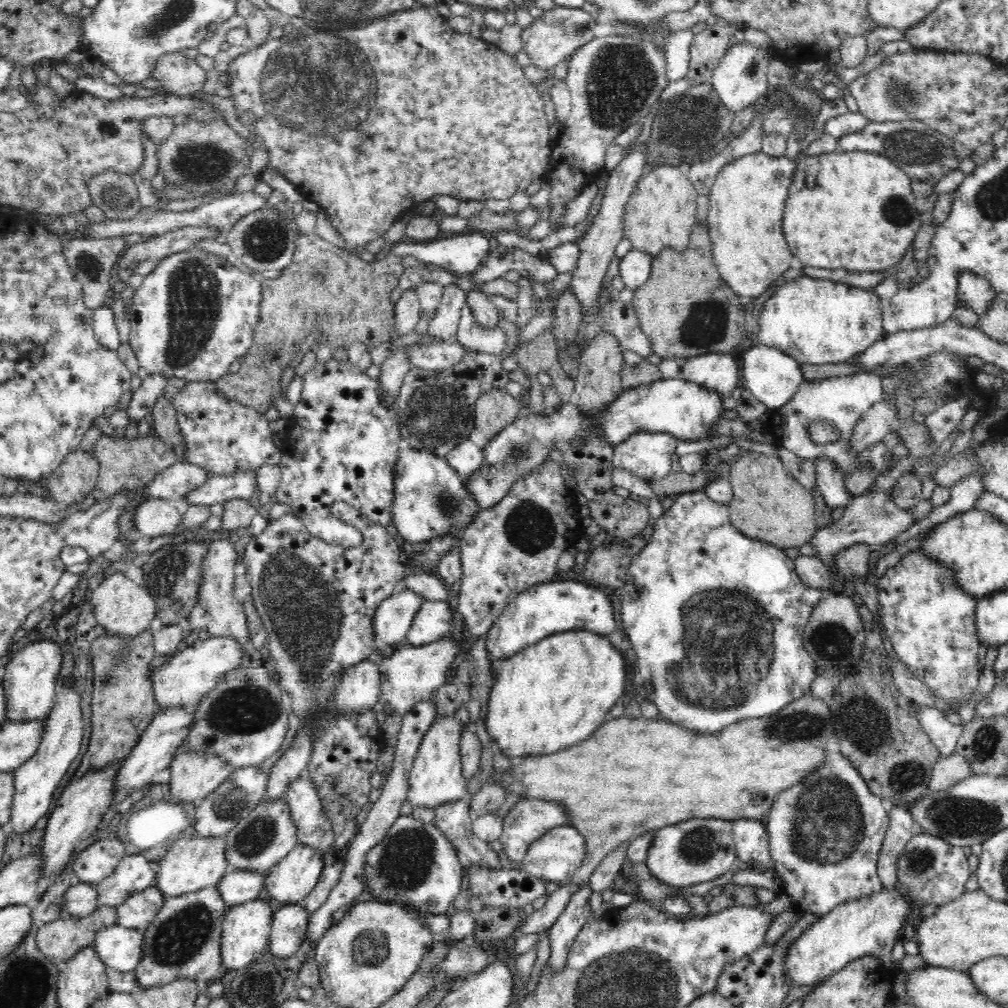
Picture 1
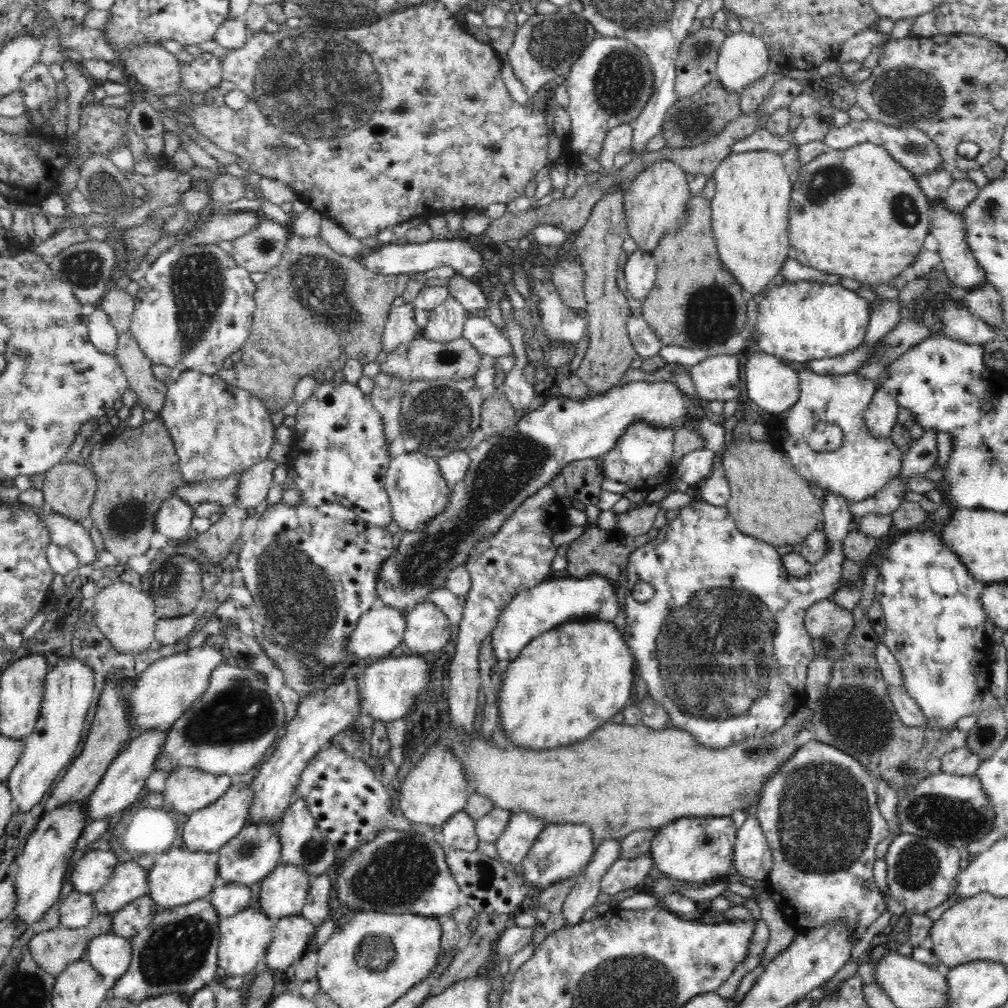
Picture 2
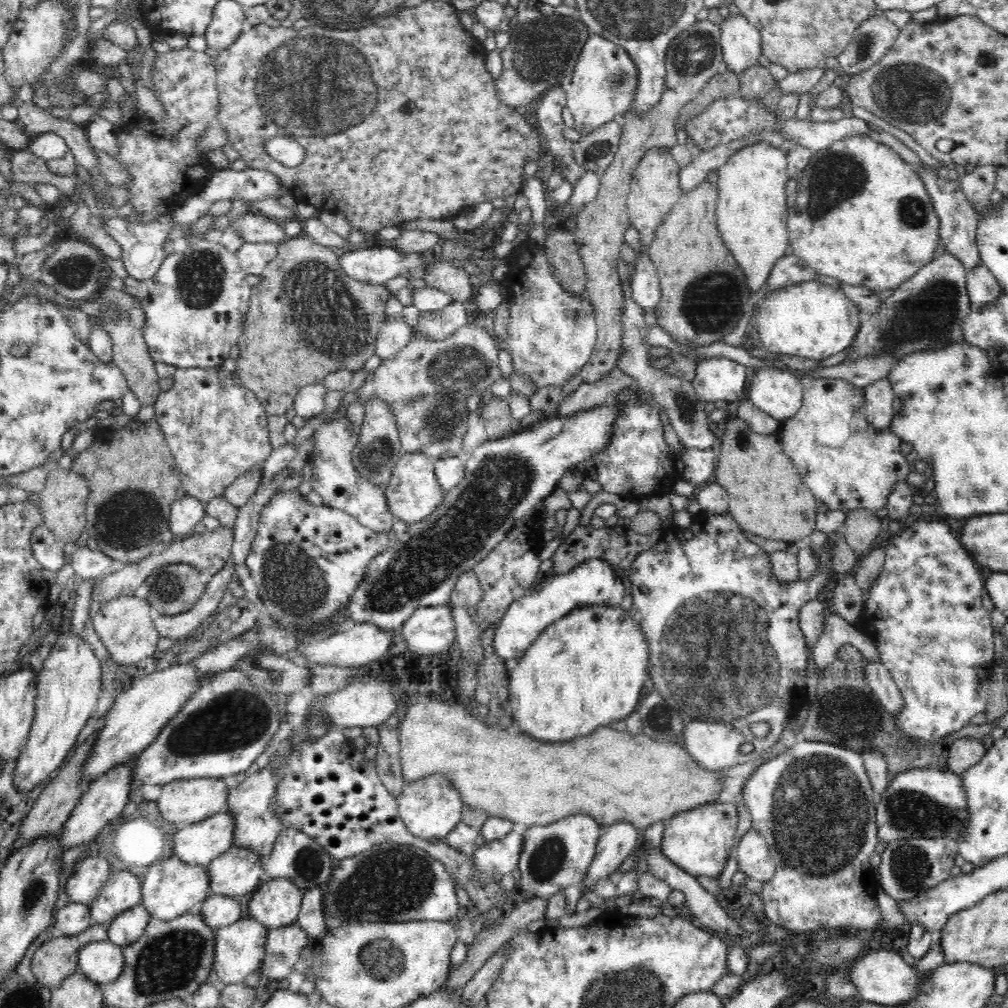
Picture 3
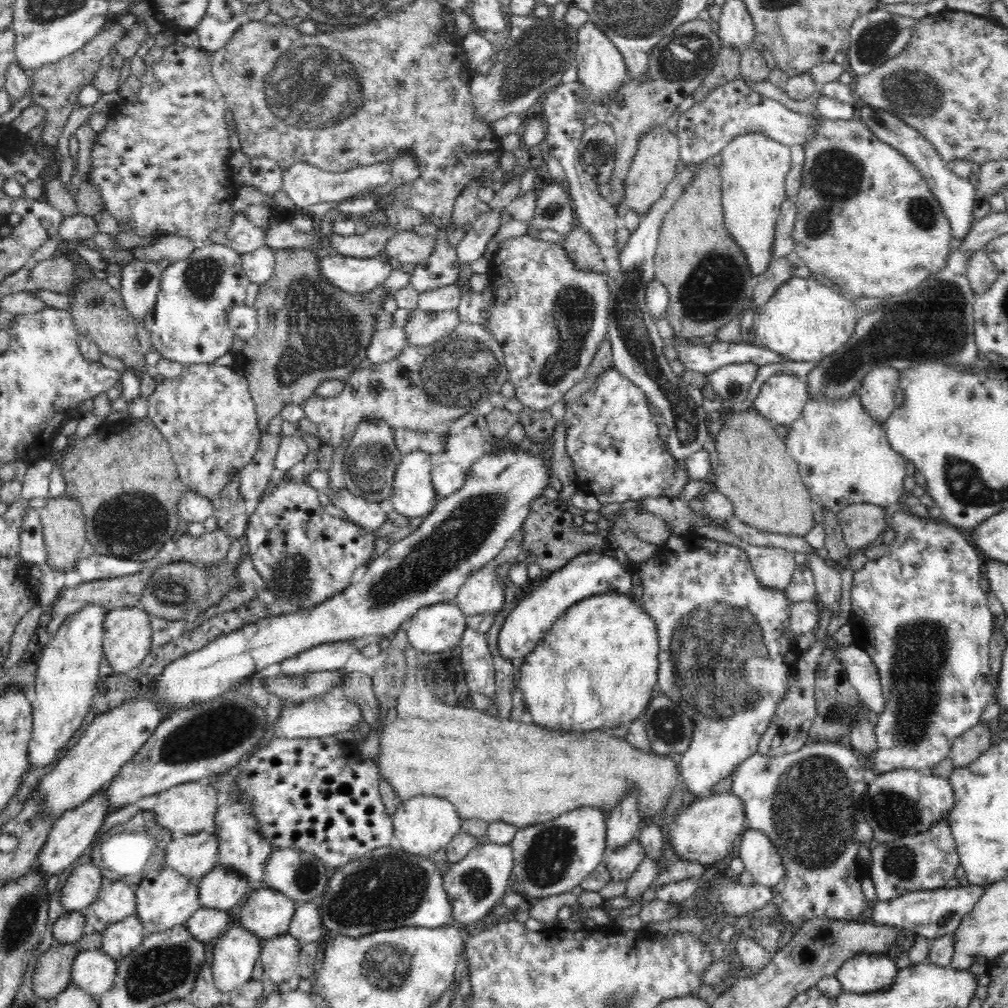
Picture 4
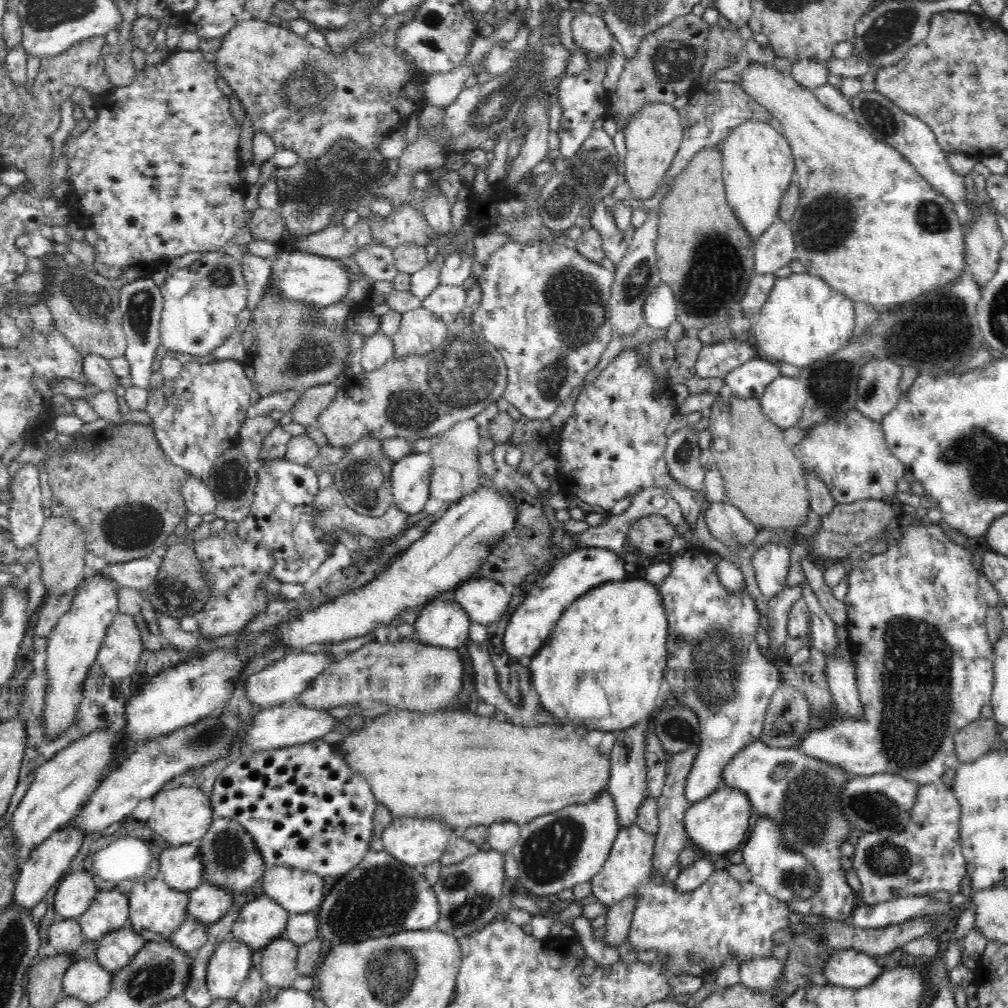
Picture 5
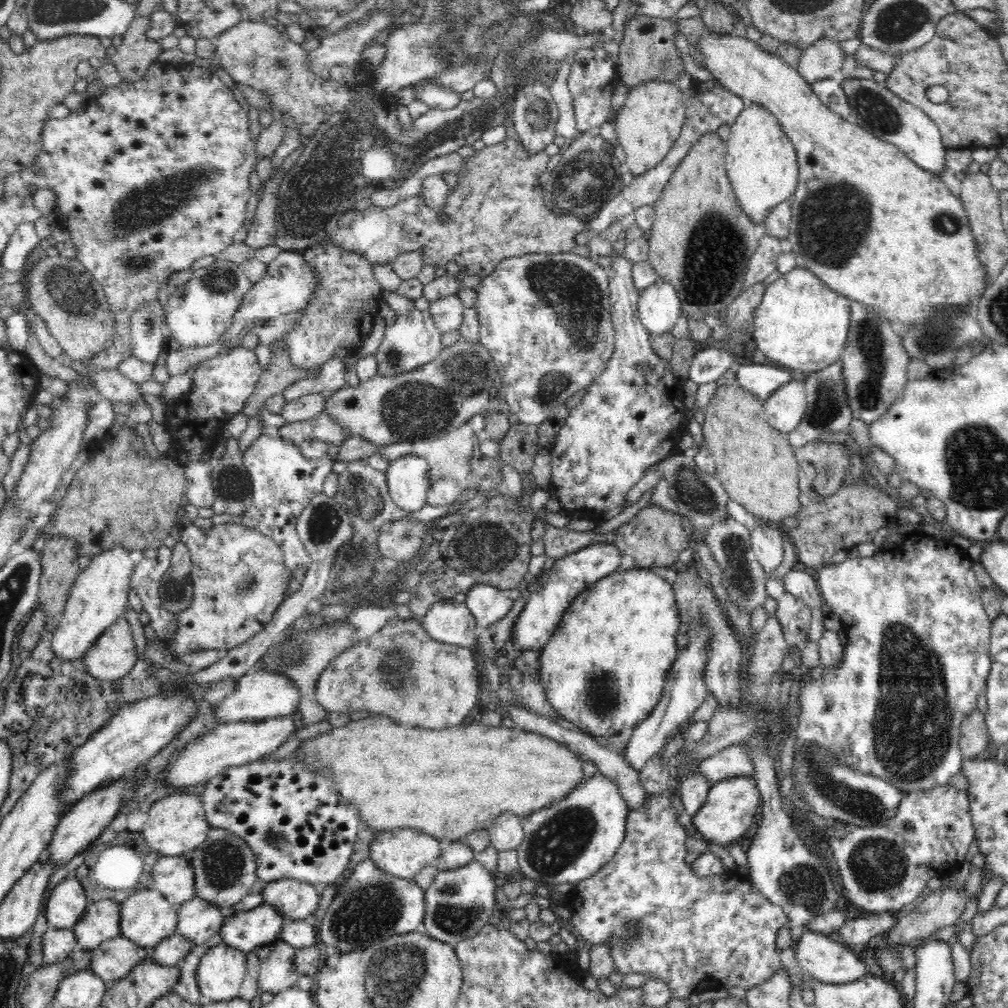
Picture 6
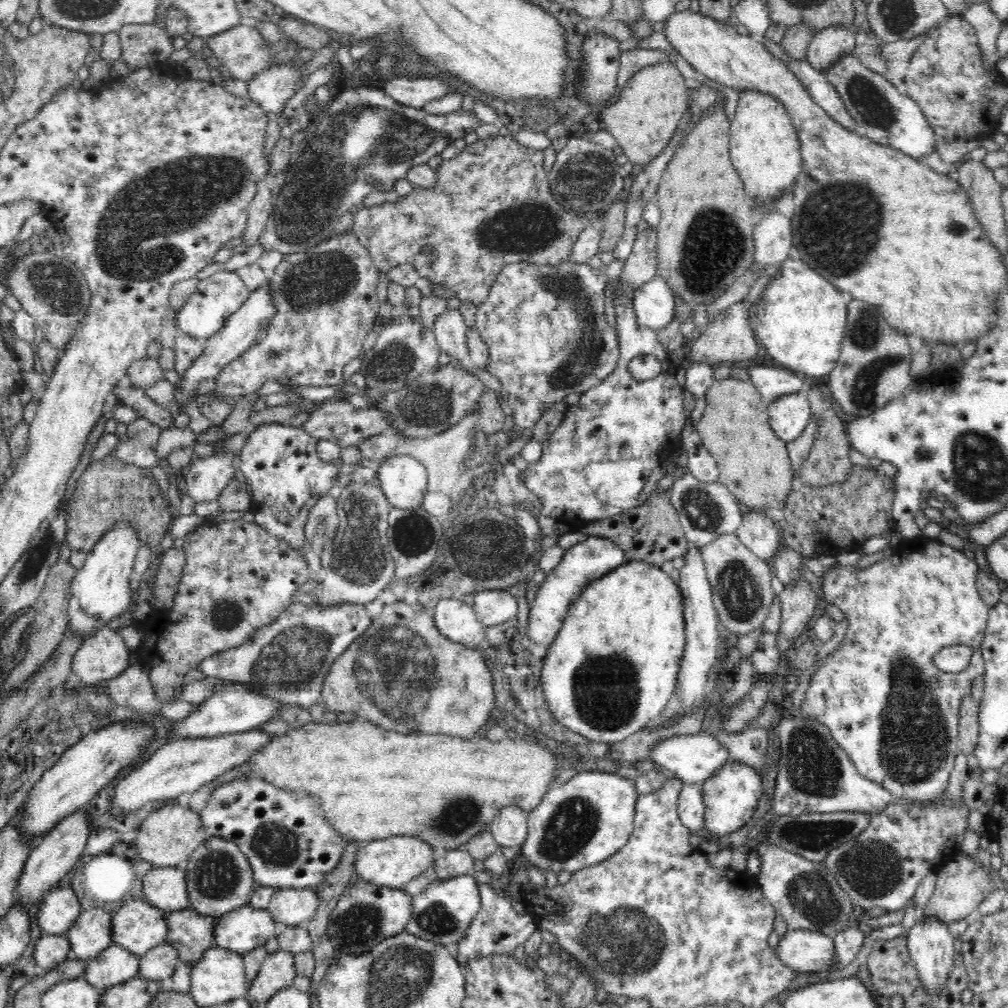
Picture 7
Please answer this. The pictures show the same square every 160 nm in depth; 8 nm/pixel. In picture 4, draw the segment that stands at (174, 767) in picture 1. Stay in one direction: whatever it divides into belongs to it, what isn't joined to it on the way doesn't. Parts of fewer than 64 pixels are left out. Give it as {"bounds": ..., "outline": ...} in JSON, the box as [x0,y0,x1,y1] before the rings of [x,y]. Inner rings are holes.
{"bounds":[154,780,223,835],"outline":[[[204,780],[178,784],[159,792],[154,808],[156,822],[169,835],[196,834],[196,832],[215,832],[215,816],[223,797]]]}

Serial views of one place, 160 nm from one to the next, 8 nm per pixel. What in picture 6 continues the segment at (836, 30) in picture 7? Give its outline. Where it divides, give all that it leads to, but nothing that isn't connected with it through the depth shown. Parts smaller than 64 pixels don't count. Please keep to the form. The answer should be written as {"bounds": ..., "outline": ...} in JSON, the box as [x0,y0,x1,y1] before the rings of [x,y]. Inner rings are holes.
{"bounds":[796,39,845,83],"outline":[[[820,39],[801,51],[796,69],[809,83],[825,78],[838,78],[845,58],[840,41]]]}

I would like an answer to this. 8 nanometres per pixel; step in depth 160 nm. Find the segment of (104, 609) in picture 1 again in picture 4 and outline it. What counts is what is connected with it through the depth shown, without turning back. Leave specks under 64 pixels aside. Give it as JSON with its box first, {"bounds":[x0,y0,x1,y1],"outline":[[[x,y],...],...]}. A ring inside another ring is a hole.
{"bounds":[103,606,153,673],"outline":[[[126,606],[110,610],[104,618],[103,654],[115,673],[126,673],[137,668],[150,652],[153,628],[152,616],[138,607]]]}

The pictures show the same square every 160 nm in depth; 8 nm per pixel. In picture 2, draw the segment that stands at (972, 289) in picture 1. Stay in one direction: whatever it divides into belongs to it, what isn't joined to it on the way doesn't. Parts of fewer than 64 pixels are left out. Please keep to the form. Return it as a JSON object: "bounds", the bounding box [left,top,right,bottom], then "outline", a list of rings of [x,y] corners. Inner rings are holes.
{"bounds":[929,200,987,292],"outline":[[[938,200],[938,206],[932,203],[929,215],[931,216],[930,233],[939,243],[939,254],[942,259],[940,267],[950,280],[950,284],[954,285],[961,292],[968,289],[981,287],[987,280],[986,272],[980,267],[976,261],[974,254],[970,251],[966,235],[967,229],[962,213],[951,212],[944,200]]]}

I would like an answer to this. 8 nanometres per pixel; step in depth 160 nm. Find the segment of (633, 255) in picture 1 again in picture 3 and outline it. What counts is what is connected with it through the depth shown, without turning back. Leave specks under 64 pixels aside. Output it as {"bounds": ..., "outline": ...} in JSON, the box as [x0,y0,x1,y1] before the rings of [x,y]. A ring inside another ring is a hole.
{"bounds":[631,254,660,310],"outline":[[[642,254],[631,279],[634,301],[643,310],[653,310],[660,302],[660,283],[656,267],[647,254]]]}

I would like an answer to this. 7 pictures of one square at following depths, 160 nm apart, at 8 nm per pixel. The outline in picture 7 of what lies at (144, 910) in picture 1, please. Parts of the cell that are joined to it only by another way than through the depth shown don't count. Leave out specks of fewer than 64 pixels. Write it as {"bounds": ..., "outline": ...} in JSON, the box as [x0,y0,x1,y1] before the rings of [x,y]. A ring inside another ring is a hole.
{"bounds":[83,944,140,992],"outline":[[[113,944],[103,952],[89,959],[83,972],[84,980],[104,992],[108,987],[116,986],[138,976],[140,956],[136,956],[120,944]]]}

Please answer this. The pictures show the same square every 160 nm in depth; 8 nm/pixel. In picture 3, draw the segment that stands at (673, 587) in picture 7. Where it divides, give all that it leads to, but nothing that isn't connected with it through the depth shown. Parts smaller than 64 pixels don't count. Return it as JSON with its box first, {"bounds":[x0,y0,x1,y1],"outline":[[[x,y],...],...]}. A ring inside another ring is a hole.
{"bounds":[507,605,650,742],"outline":[[[594,605],[575,608],[561,619],[549,624],[545,631],[526,649],[522,658],[518,660],[518,665],[509,672],[509,705],[507,713],[513,717],[514,722],[516,722],[514,724],[516,728],[520,728],[522,732],[526,732],[527,736],[534,736],[534,738],[538,738],[540,741],[566,742],[566,740],[572,740],[572,738],[578,739],[580,736],[587,736],[595,732],[596,728],[609,727],[612,723],[624,720],[626,716],[630,716],[630,714],[637,711],[642,700],[644,684],[646,684],[646,680],[649,678],[649,659],[650,647],[648,647],[648,641],[644,637],[644,631],[642,631],[640,623],[632,619],[629,612],[624,611],[620,605],[613,607]]]}

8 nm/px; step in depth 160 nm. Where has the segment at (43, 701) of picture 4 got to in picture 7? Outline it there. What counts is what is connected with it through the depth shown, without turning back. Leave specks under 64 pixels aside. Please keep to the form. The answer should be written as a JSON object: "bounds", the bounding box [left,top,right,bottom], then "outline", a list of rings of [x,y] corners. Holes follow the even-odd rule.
{"bounds":[67,521,142,638],"outline":[[[126,521],[116,523],[101,536],[72,580],[67,634],[74,633],[86,638],[131,606],[135,596],[129,585],[129,578],[133,573],[136,554],[142,545],[138,531]]]}

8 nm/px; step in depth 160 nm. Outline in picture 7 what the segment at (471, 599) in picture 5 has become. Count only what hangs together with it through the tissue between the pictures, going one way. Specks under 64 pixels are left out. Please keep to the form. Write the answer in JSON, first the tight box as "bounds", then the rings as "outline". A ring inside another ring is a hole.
{"bounds":[473,589,518,627],"outline":[[[486,589],[473,594],[473,609],[485,627],[502,624],[516,616],[518,600],[505,589]]]}

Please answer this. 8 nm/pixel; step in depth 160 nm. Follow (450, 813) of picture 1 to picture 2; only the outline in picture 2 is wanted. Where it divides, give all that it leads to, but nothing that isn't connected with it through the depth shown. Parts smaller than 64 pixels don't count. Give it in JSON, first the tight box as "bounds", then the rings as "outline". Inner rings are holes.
{"bounds":[440,810,480,852],"outline":[[[462,810],[442,824],[440,841],[446,848],[474,852],[480,841],[475,826],[476,821]]]}

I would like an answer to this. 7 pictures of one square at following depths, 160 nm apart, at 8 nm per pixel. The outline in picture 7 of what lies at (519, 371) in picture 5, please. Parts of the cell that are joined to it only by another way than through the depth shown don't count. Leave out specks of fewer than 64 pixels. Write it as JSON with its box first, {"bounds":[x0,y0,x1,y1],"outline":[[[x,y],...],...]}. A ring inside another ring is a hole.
{"bounds":[475,260,619,438],"outline":[[[570,260],[559,266],[526,263],[510,264],[498,274],[498,278],[496,278],[494,284],[492,284],[492,288],[490,288],[488,298],[477,307],[475,328],[482,340],[484,340],[484,343],[488,345],[488,350],[490,351],[490,362],[488,362],[485,370],[500,380],[502,387],[508,392],[510,401],[512,401],[511,409],[513,410],[515,423],[509,430],[509,436],[511,436],[511,438],[516,438],[516,436],[519,436],[520,432],[525,429],[530,430],[533,424],[542,416],[540,411],[544,406],[561,402],[568,394],[572,394],[572,392],[583,393],[588,389],[598,386],[598,384],[606,380],[606,378],[614,372],[614,368],[618,366],[619,343],[617,332],[608,325],[606,317],[604,316],[604,310],[606,310],[606,308],[604,308],[604,298],[606,298],[604,289],[608,284],[607,280],[608,275],[604,272],[604,269],[594,269],[588,264],[574,265],[574,263],[570,263]]]}

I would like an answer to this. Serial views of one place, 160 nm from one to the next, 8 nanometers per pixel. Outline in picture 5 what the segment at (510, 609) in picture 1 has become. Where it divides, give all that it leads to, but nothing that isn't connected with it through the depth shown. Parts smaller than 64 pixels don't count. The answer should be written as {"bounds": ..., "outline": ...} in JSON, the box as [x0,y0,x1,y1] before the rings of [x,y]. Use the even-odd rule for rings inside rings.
{"bounds":[504,548,624,660],"outline":[[[575,548],[558,556],[551,563],[551,569],[542,578],[542,582],[539,585],[533,583],[527,589],[524,600],[511,614],[504,632],[504,650],[516,660],[520,656],[532,657],[548,640],[563,612],[577,598],[601,584],[623,581],[624,574],[624,559],[619,553],[607,548]]]}

